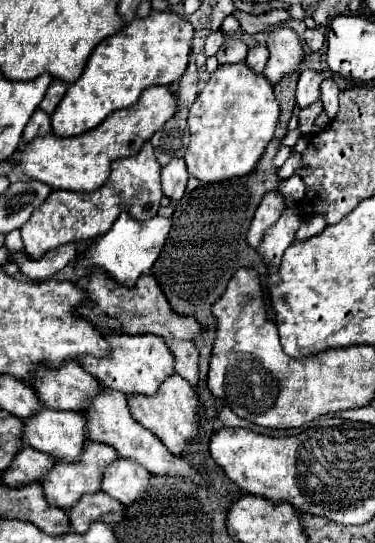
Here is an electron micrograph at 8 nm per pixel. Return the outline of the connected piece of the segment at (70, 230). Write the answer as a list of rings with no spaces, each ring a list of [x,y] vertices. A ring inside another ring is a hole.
[[[145,142],[141,152],[131,158],[121,158],[111,164],[109,180],[95,192],[73,192],[73,190],[53,190],[49,198],[31,214],[31,218],[21,228],[25,252],[39,260],[45,252],[69,244],[69,242],[87,242],[109,230],[115,218],[125,210],[135,220],[153,218],[159,210],[159,202],[163,198],[161,182],[159,182],[159,162],[153,154],[151,142]]]

